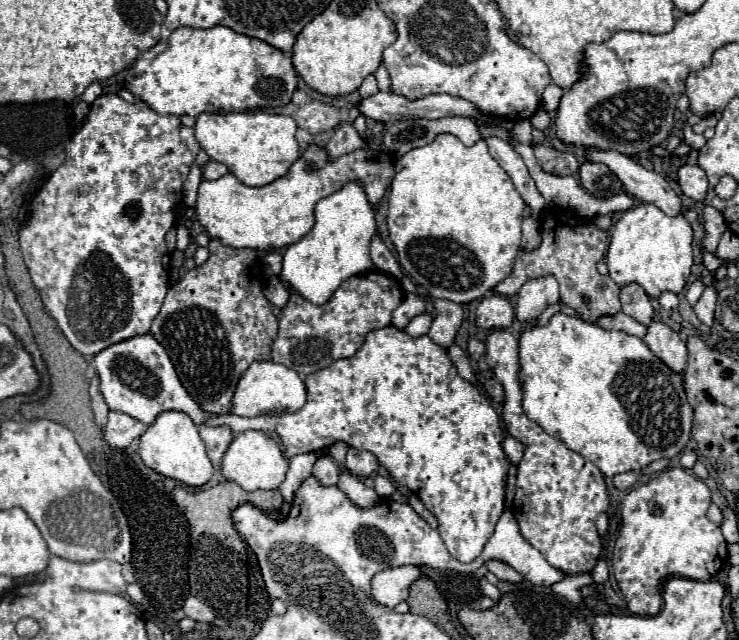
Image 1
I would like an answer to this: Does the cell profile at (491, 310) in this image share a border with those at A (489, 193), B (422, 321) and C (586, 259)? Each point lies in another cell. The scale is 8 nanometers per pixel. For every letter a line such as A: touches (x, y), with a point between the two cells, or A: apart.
A: touches (484, 296)
B: apart
C: touches (502, 295)

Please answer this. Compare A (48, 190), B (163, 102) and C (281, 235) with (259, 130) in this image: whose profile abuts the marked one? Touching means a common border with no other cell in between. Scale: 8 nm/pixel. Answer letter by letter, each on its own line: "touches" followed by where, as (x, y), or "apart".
A: touches (195, 138)
B: touches (226, 112)
C: touches (270, 181)

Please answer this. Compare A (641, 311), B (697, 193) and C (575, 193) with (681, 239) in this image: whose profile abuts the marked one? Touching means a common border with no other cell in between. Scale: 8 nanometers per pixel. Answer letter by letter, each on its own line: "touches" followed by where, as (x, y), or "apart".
A: touches (641, 287)
B: apart
C: touches (627, 209)

